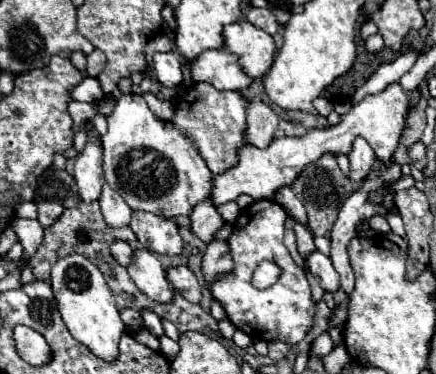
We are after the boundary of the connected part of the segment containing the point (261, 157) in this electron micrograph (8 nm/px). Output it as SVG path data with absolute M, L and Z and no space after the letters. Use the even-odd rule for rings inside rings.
M395 82L395 84L389 84L385 90L381 90L379 94L365 96L359 104L351 108L349 114L341 116L341 122L337 126L331 126L325 130L311 130L307 136L301 136L301 138L277 138L263 150L247 144L239 148L239 160L235 166L213 176L209 198L215 206L237 200L241 194L249 194L253 200L263 200L263 198L271 200L277 188L291 184L297 178L297 174L309 162L315 162L321 154L325 152L349 154L351 142L355 136L363 136L373 146L377 158L381 158L383 162L389 162L391 154L399 144L399 136L405 126L407 108L409 108L409 98L403 92L401 84Z

